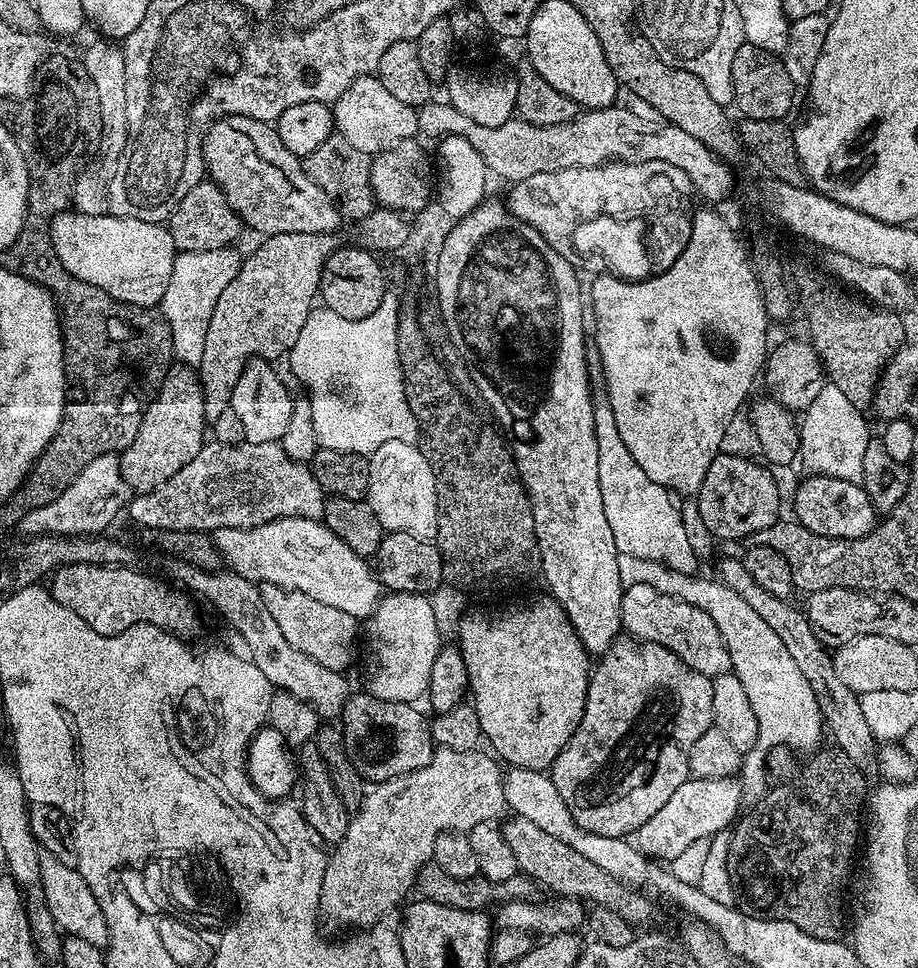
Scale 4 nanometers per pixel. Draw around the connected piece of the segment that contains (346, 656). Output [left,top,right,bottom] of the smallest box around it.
[259,584,358,672]

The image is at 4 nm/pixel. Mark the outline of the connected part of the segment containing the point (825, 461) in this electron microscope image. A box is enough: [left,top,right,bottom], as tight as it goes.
[799,382,872,483]

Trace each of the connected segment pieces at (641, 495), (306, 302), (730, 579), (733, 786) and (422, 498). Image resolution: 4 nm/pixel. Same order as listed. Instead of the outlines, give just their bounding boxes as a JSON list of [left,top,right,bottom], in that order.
[[596,411,697,574],[196,232,338,421],[718,557,878,774],[636,777,743,862],[368,442,438,541]]

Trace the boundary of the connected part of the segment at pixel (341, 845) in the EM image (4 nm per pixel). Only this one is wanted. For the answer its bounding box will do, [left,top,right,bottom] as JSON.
[320,747,506,926]

